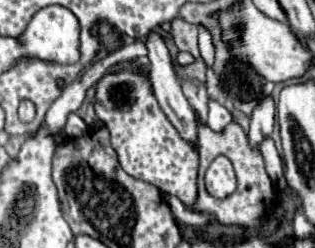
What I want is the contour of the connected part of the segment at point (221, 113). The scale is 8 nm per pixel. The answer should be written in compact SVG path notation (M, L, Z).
M209 99L209 119L207 125L213 131L221 131L225 125L229 125L233 121L233 115L227 107L223 107L221 103L217 103L215 99Z

